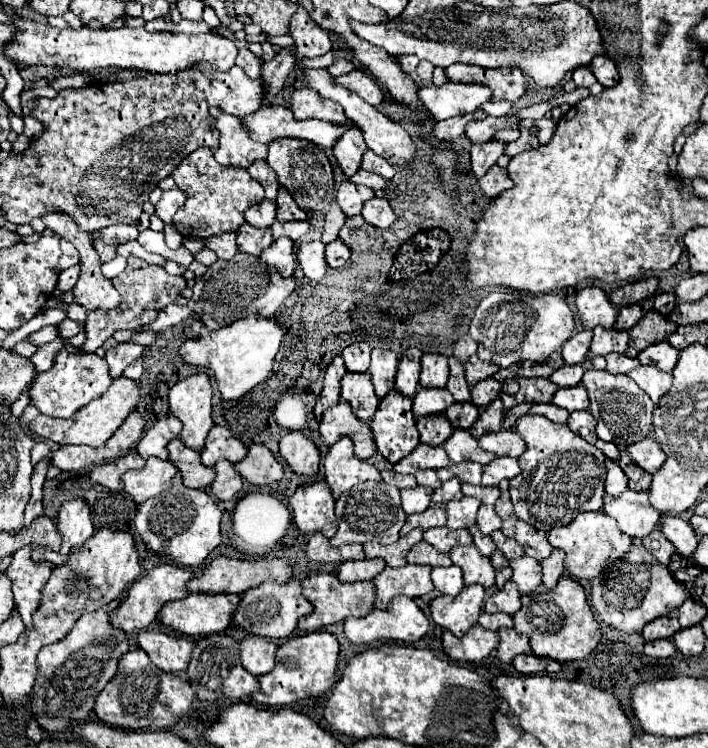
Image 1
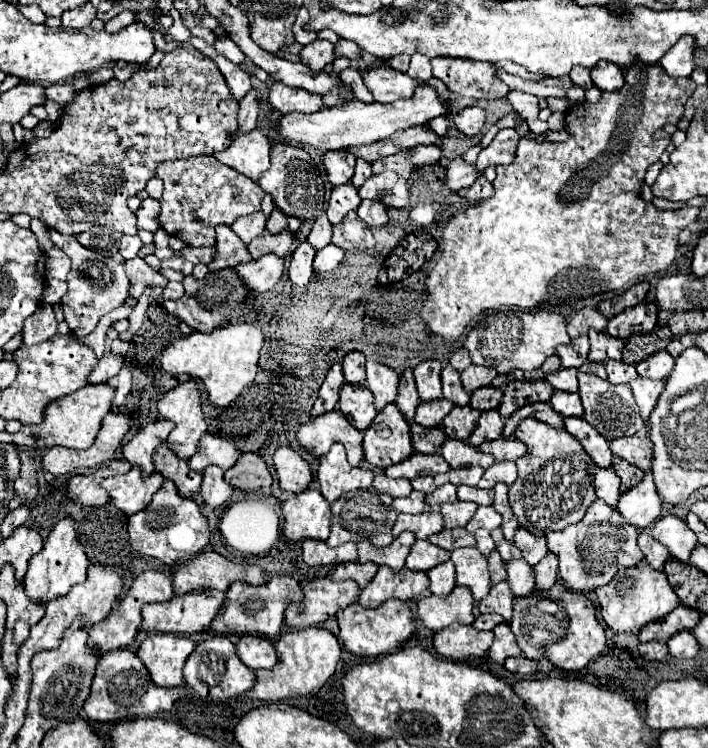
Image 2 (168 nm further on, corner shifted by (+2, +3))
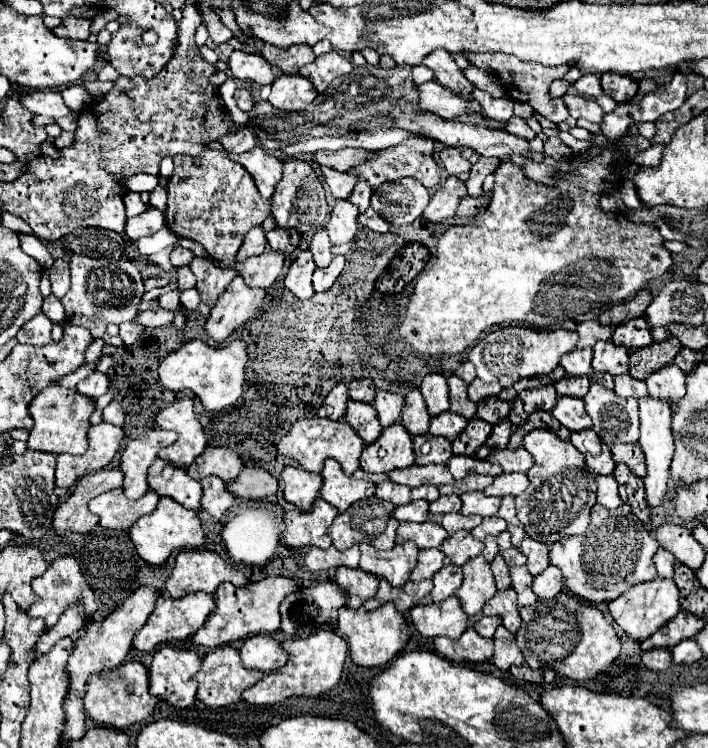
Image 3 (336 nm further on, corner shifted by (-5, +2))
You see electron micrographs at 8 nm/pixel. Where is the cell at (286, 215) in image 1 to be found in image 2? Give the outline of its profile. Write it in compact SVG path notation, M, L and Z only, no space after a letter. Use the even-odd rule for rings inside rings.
M273 208L269 220L267 220L267 230L277 234L281 230L291 230L293 234L299 230L301 226L301 220L299 218L293 218L293 216L287 216L285 212L281 212L279 208Z

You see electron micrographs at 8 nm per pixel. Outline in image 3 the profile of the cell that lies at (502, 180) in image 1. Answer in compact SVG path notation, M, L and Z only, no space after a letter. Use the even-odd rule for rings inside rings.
M466 195L466 197L462 197L462 201L460 201L460 205L458 205L456 217L474 217L474 215L478 215L478 213L482 211L482 207L488 205L488 201L490 201L490 199L486 199L486 197L472 199L472 197Z

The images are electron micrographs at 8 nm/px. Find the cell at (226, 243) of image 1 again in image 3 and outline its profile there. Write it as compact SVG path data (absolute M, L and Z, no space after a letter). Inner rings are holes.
M174 247L174 251L170 253L170 263L172 263L174 267L188 265L192 259L194 259L194 253L188 251L188 249L182 249L182 247Z

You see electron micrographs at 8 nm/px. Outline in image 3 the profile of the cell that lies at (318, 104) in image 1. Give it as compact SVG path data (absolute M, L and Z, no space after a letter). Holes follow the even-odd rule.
M280 75L272 83L270 103L274 109L288 111L288 113L302 113L306 111L312 101L316 99L314 85L300 75Z

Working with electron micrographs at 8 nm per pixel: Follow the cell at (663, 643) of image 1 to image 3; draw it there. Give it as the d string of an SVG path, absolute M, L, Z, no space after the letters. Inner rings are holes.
M652 649L642 653L642 663L650 671L664 671L672 663L672 655L668 649Z

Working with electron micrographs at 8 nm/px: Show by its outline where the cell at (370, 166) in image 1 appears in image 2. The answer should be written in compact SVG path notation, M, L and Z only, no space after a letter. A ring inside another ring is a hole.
M357 158L357 164L355 164L355 174L351 178L351 182L359 188L361 186L361 180L369 178L373 172L371 172L371 162L363 160L363 158Z

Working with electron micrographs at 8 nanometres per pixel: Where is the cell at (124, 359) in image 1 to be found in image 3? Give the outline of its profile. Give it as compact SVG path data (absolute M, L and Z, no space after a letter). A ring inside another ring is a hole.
M92 373L86 379L82 379L76 385L78 393L90 399L98 399L100 395L104 395L108 391L108 375L106 373Z

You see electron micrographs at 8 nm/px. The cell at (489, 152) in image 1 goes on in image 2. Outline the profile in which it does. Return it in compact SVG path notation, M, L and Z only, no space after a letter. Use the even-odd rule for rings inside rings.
M461 156L447 164L447 186L451 190L461 190L471 186L479 178L477 166L465 162Z

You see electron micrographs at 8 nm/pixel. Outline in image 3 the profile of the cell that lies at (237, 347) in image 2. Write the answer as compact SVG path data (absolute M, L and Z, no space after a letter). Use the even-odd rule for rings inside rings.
M200 339L184 343L178 351L170 353L158 367L158 377L162 385L174 393L190 389L196 393L204 409L220 411L230 405L242 395L244 391L244 367L248 363L246 345L242 341L232 341L224 347L210 347Z

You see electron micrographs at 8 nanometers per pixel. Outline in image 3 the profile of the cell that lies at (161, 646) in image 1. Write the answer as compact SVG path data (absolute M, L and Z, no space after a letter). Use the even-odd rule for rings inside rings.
M164 645L154 651L150 667L150 693L172 707L188 707L196 699L196 673L202 657L196 649Z

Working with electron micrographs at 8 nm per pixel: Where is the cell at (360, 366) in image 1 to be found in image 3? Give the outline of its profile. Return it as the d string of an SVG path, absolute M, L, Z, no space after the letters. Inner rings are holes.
M360 379L360 381L352 381L348 385L350 391L350 399L360 401L360 403L372 403L376 397L376 387L370 379Z

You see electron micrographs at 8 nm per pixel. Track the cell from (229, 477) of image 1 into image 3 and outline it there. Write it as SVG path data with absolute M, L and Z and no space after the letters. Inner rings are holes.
M204 477L200 485L202 485L202 509L212 519L222 519L234 505L236 497L232 497L232 493L226 491L226 483L222 483L218 477Z

